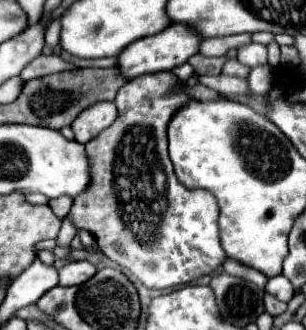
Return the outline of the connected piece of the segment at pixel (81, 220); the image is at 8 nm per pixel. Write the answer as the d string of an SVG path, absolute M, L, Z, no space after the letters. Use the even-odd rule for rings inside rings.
M171 71L143 75L127 81L115 97L119 111L115 123L85 145L91 159L93 187L73 199L73 207L65 217L77 229L89 231L111 261L129 269L149 289L187 285L203 275L211 275L227 259L219 243L217 199L207 189L187 189L181 185L173 173L173 163L167 151L167 125L171 117L191 101L193 97L183 91L183 81ZM117 241L121 243L123 253L115 249Z

